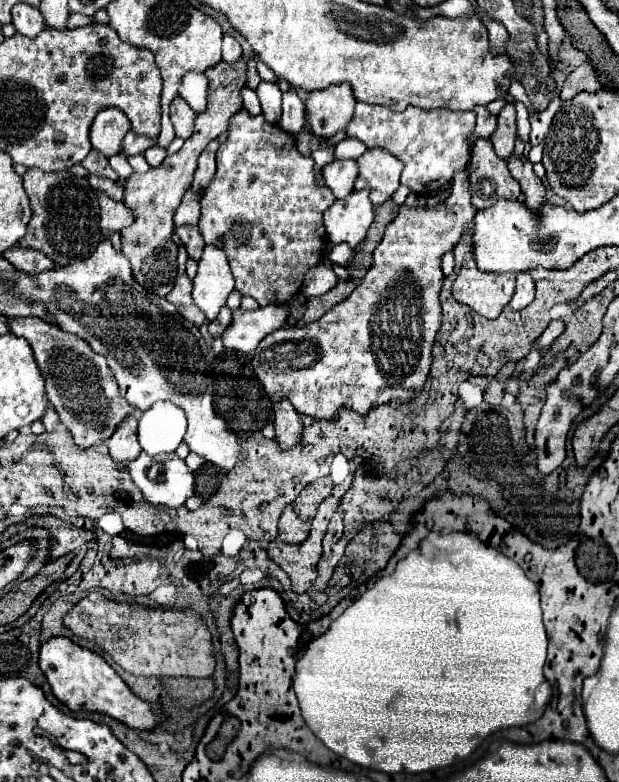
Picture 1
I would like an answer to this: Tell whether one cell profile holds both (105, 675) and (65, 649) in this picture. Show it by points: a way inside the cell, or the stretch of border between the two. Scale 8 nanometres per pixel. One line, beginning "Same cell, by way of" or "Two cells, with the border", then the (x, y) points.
Same cell, by way of (106, 672), (78, 653)

